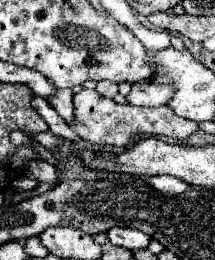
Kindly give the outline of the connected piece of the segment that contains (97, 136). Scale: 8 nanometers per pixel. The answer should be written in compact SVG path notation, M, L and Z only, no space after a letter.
M81 89L79 93L73 95L73 107L75 107L75 117L77 125L71 125L81 139L95 143L95 145L115 145L115 147L129 147L141 137L153 137L153 135L163 135L163 137L173 137L179 141L189 139L193 133L199 131L199 125L195 121L187 121L171 107L135 107L135 105L119 105L109 97L103 97L97 93L97 89Z

